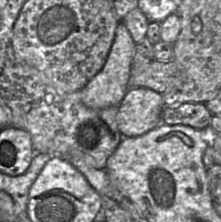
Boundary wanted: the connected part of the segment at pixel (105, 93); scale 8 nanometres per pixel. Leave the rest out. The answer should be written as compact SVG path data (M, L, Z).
M118 23L103 68L80 91L85 106L104 109L120 104L129 88L135 44L125 25Z

